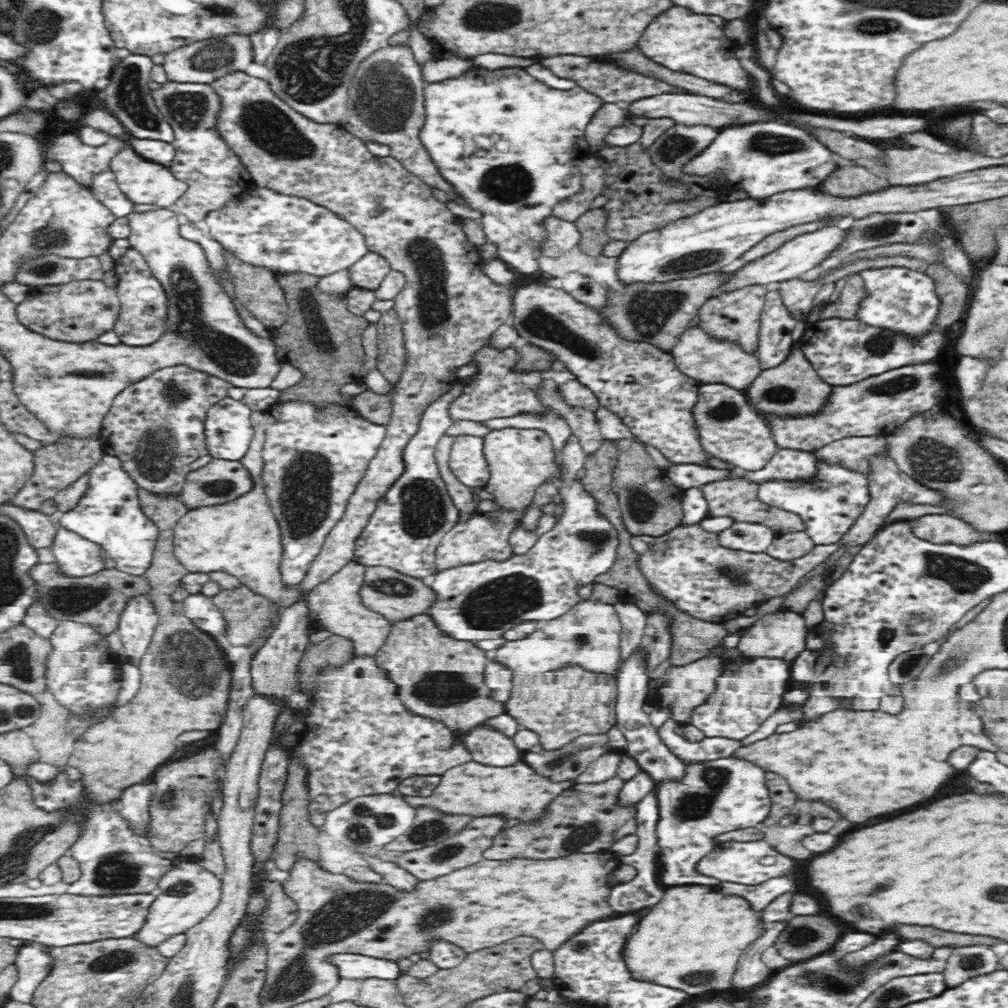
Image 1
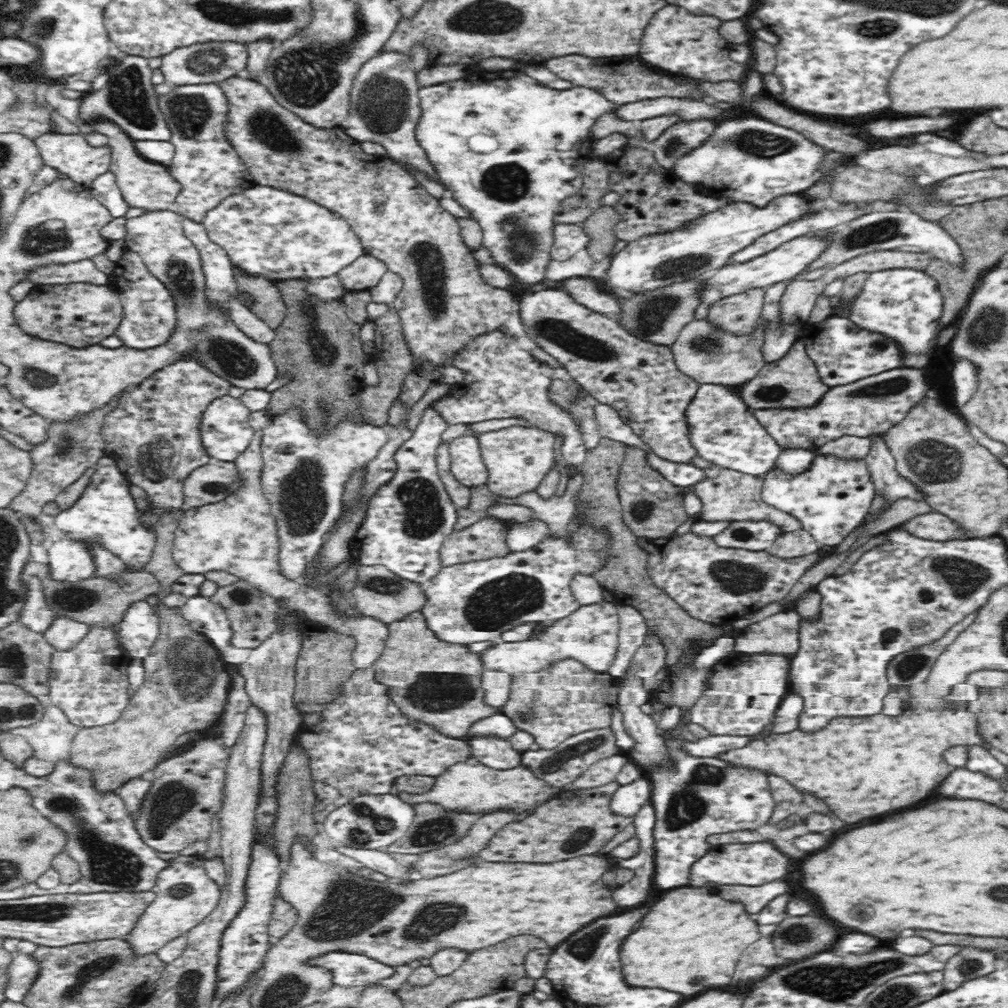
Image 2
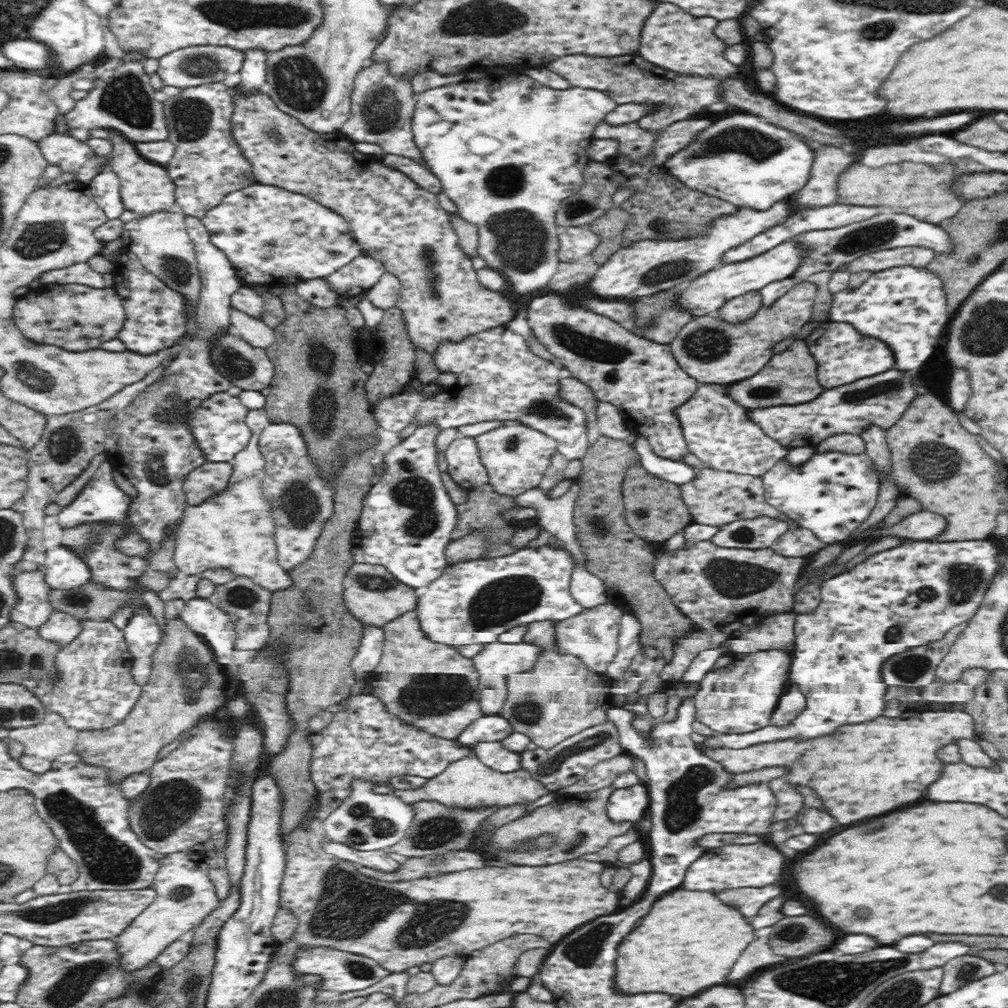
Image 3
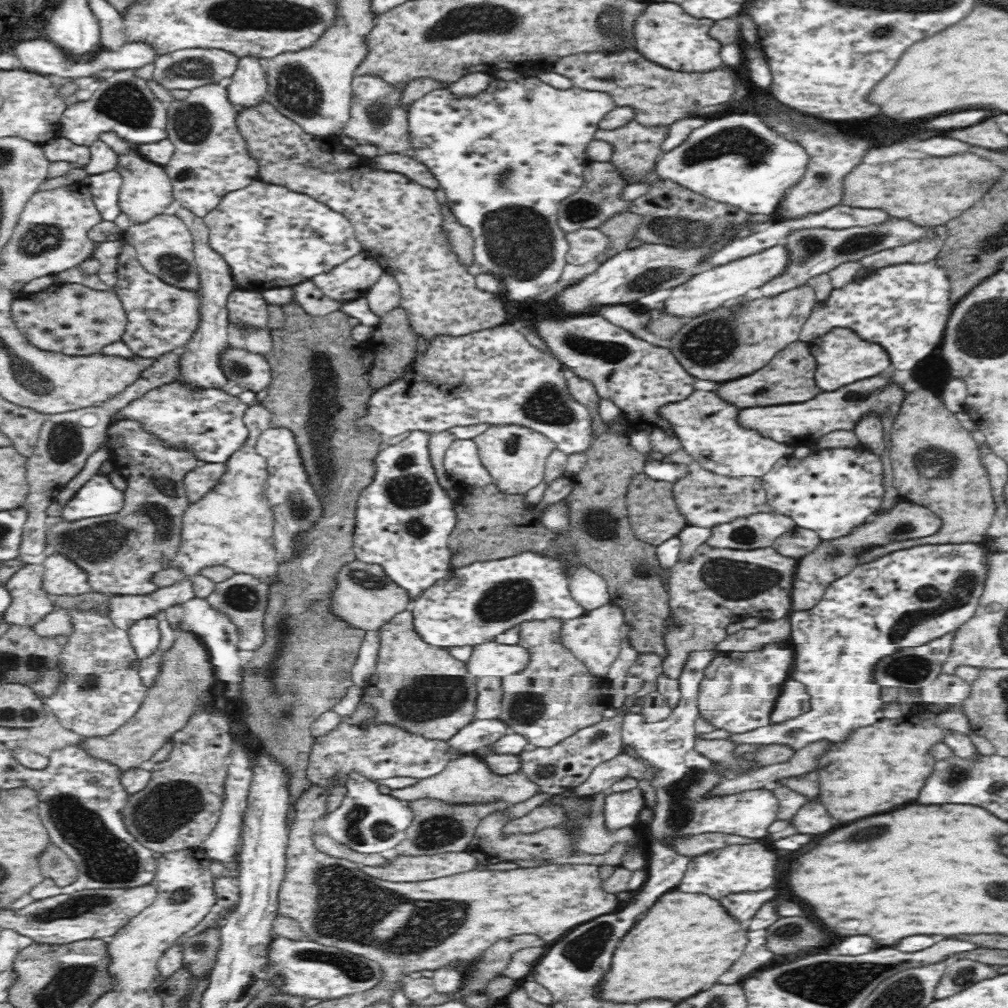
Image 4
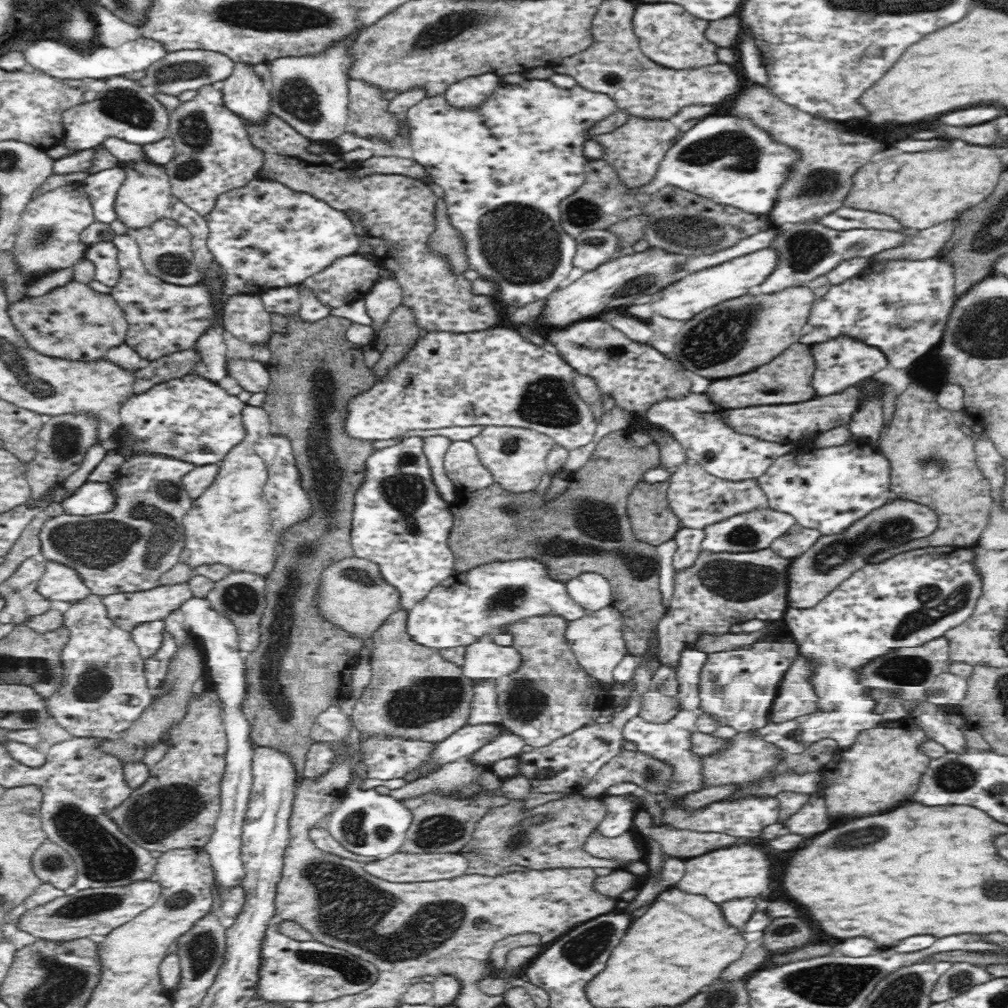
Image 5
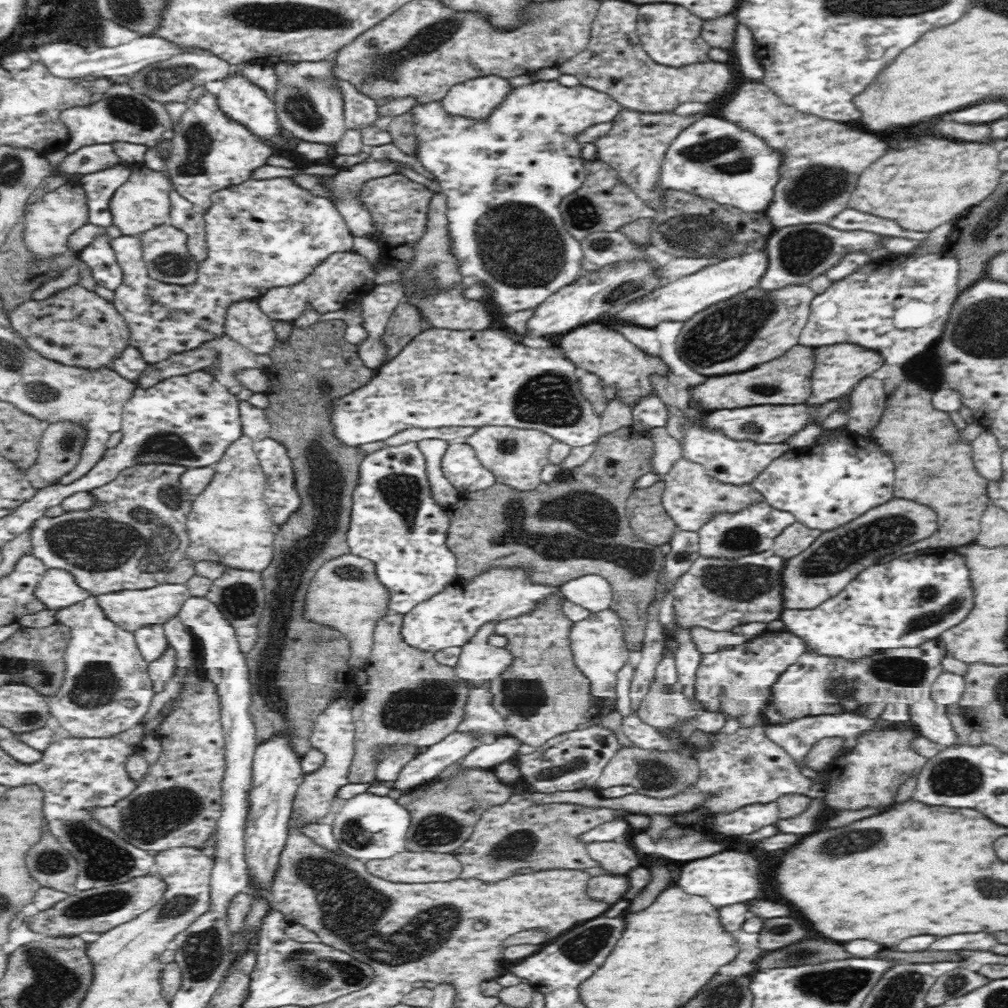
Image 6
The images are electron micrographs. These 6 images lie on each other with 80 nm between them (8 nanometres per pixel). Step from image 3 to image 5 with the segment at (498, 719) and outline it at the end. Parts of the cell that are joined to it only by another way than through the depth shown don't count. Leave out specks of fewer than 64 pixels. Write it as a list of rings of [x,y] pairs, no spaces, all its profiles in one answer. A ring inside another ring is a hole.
[[[500,723],[467,724],[454,735],[438,743],[432,752],[430,763],[432,767],[441,767],[444,764],[460,760],[470,760],[471,757],[486,744],[496,740],[498,736],[512,734],[509,728],[504,728]]]

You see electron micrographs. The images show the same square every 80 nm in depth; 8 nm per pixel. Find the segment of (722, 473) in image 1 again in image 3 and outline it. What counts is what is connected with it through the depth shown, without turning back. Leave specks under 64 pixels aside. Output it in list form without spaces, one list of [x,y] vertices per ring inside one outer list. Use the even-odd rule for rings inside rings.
[[[638,436],[634,442],[636,452],[639,454],[643,467],[658,478],[677,484],[686,484],[695,479],[696,468],[684,461],[675,461],[658,456],[651,448],[646,437]]]

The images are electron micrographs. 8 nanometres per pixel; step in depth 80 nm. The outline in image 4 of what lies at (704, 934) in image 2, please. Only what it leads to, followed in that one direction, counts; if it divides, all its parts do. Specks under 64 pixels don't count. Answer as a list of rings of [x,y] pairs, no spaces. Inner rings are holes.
[[[668,892],[646,912],[642,920],[622,938],[614,952],[612,966],[601,982],[601,996],[612,1002],[638,1002],[646,998],[664,998],[678,1004],[690,996],[704,991],[706,986],[718,982],[718,978],[742,956],[748,944],[748,930],[744,930],[728,912],[722,910],[718,900],[706,894]]]

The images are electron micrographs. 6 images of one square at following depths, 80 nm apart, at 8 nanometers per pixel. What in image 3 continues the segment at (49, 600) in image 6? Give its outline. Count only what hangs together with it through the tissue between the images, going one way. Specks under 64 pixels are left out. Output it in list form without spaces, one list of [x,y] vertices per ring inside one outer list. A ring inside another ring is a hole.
[[[64,544],[49,552],[42,571],[46,584],[55,590],[76,590],[91,580],[91,570],[86,561]]]

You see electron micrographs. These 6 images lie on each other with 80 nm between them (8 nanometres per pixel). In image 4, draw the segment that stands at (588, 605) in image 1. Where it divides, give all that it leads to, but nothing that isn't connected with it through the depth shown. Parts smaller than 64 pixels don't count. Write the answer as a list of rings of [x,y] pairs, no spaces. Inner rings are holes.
[[[606,604],[594,610],[585,611],[582,616],[562,621],[560,640],[562,645],[572,651],[589,671],[600,677],[606,677],[608,670],[620,652],[621,638],[624,636],[623,627],[625,616],[617,605]],[[495,640],[474,647],[466,662],[468,672],[479,679],[504,678],[522,672],[529,663],[529,651],[526,648],[510,644],[500,644]]]

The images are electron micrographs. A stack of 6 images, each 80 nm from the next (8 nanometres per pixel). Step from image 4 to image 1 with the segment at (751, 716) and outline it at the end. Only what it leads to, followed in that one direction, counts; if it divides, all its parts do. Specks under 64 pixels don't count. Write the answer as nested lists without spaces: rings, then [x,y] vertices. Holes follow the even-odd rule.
[[[748,658],[743,663],[725,662],[723,673],[716,679],[716,690],[707,698],[707,701],[695,708],[691,720],[688,722],[710,737],[729,738],[742,741],[753,734],[768,716],[782,706],[782,696],[790,688],[791,663],[780,659]]]

